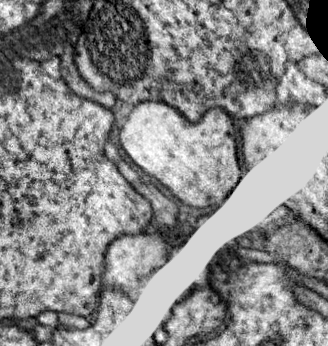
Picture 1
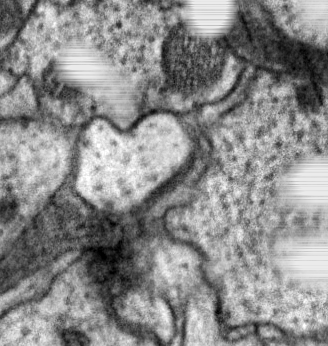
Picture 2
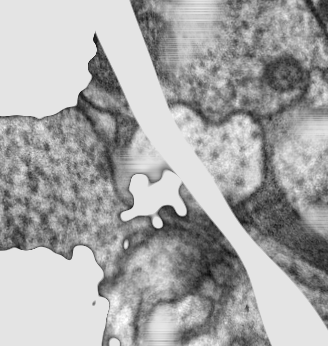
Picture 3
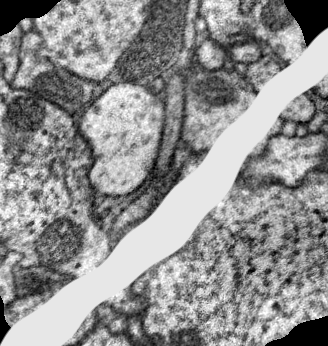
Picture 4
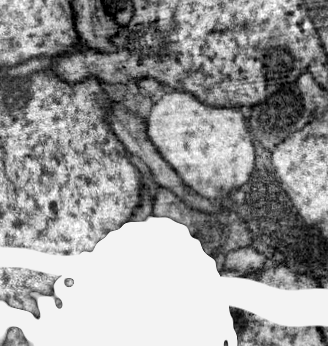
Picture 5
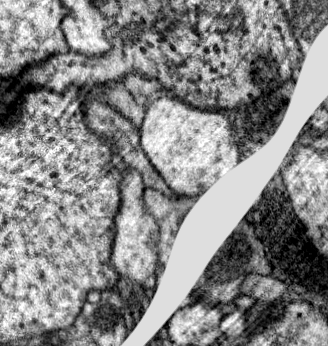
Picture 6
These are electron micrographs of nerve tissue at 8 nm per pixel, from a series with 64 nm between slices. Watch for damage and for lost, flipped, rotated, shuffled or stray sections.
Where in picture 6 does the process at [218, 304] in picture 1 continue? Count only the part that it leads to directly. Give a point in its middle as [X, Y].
[193, 327]

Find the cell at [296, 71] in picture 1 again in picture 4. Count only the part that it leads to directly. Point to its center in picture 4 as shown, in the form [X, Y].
[55, 83]

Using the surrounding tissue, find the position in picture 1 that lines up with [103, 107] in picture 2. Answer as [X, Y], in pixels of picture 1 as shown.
[213, 97]

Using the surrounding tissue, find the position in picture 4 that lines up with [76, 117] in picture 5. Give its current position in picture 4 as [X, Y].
[183, 281]

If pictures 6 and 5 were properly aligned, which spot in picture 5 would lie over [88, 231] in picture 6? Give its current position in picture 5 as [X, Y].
[102, 230]

